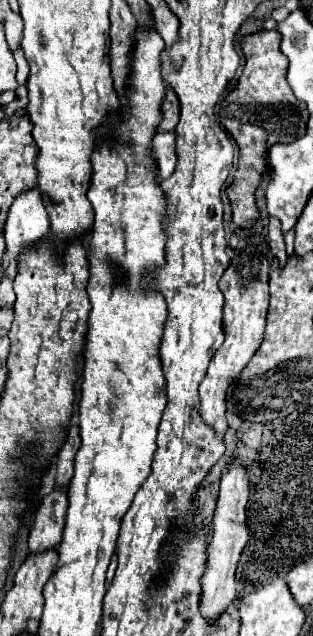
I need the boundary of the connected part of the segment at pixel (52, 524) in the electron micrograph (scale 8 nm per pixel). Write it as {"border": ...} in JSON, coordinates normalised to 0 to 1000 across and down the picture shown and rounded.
{"border":[[[179,769],[141,781],[115,803],[109,832],[89,841],[96,869],[141,869],[147,863],[179,863],[179,857],[192,857],[211,819],[211,794],[217,785],[204,769]]]}

